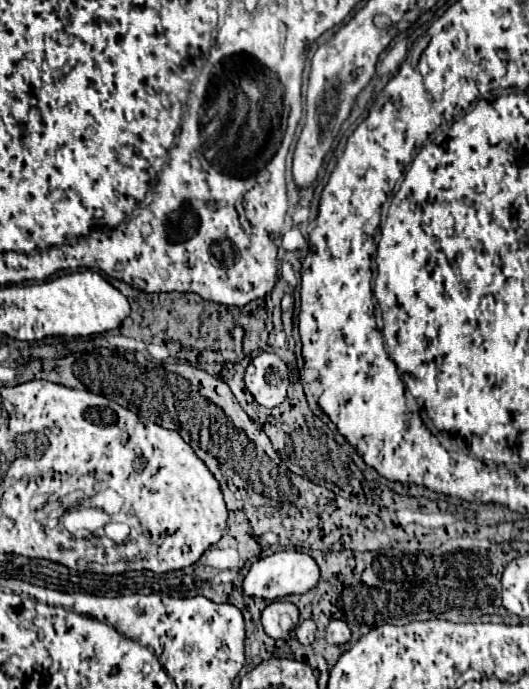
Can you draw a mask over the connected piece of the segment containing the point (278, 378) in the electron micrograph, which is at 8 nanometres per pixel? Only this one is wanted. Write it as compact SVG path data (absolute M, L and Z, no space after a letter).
M259 353L245 371L245 385L263 407L277 407L287 395L287 365L275 353Z

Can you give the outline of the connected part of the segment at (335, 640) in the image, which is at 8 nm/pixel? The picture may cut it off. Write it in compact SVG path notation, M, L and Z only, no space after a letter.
M341 619L331 621L325 629L325 635L327 635L327 643L331 643L331 645L343 645L351 639L351 631L349 631L347 623Z

